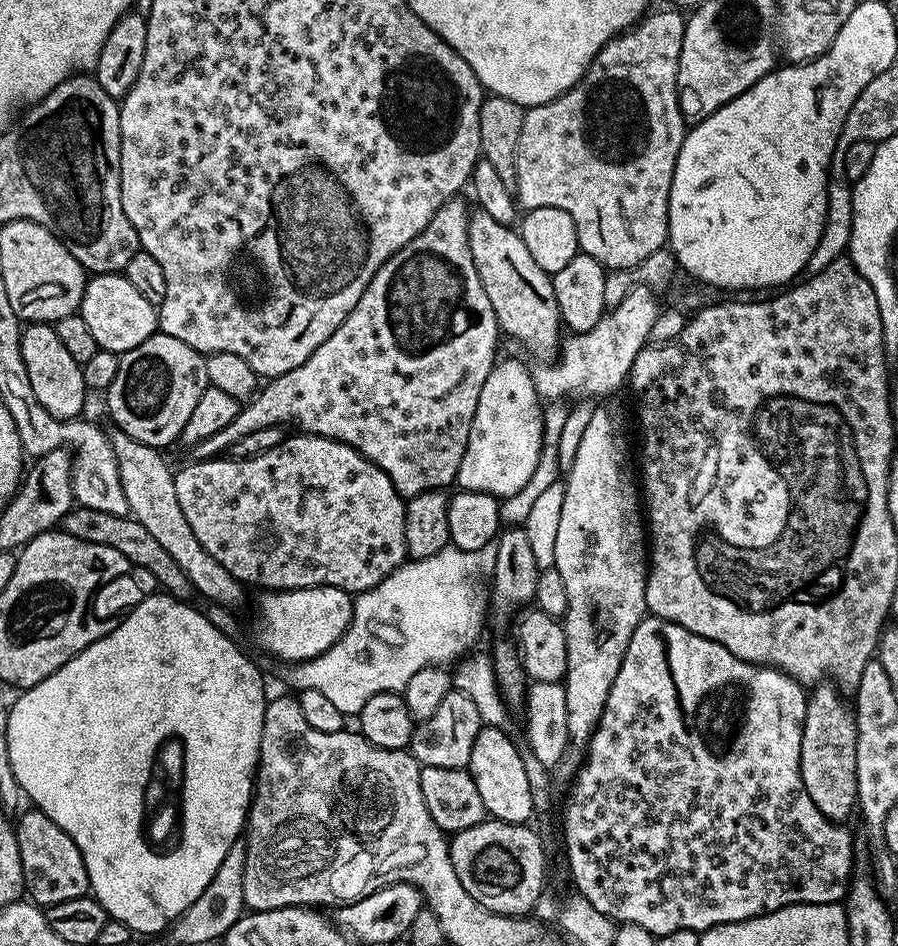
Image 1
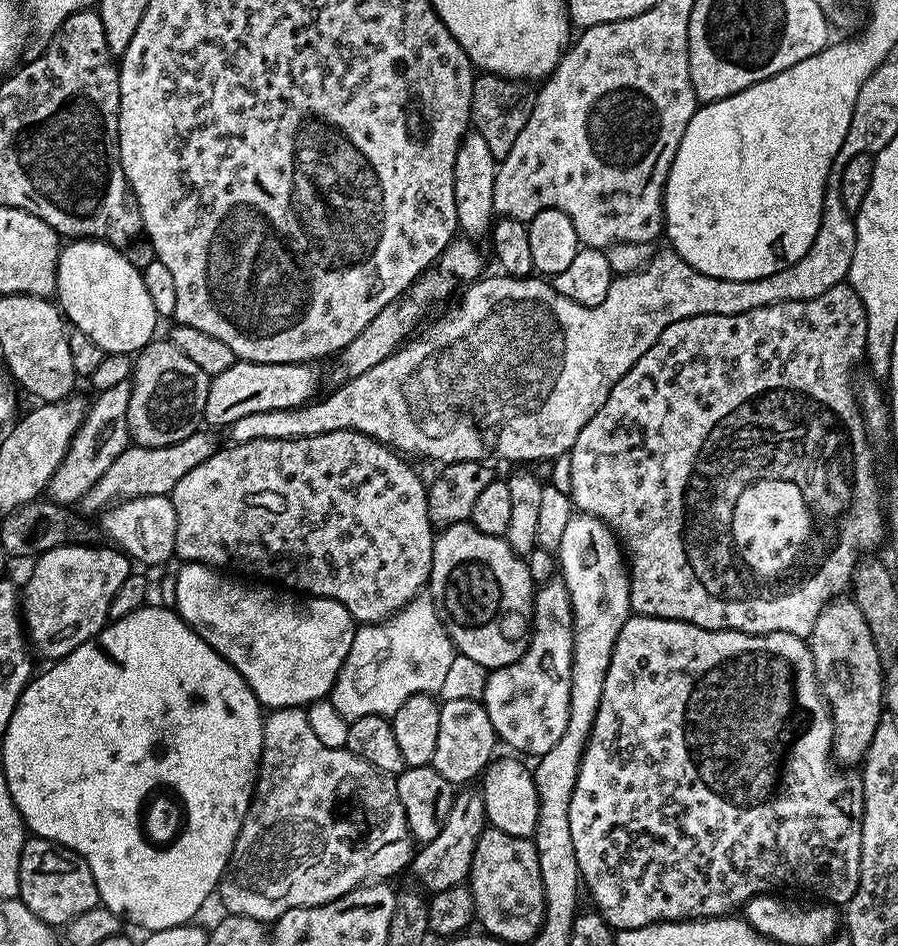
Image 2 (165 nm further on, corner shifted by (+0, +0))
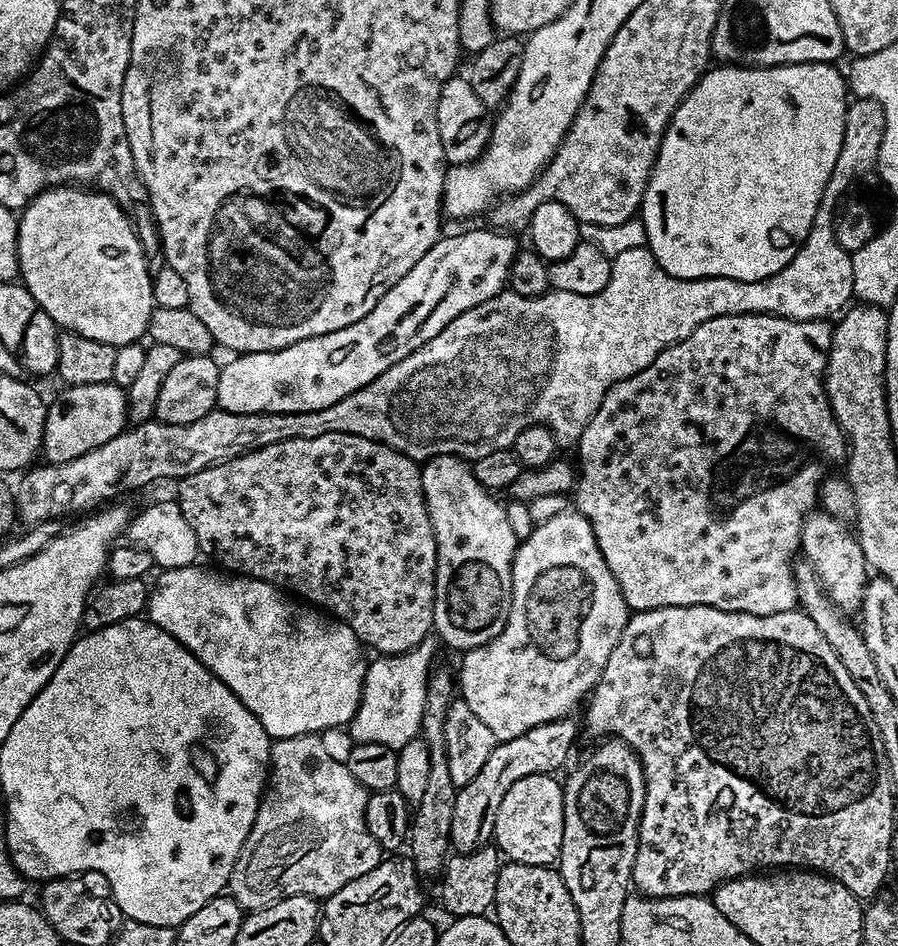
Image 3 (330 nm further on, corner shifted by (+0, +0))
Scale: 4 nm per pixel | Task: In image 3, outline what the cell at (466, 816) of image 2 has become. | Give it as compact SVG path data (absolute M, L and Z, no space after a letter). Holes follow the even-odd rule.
M572 718L546 722L542 726L534 726L534 730L526 730L518 738L501 740L496 749L486 758L478 775L470 778L466 786L456 793L454 802L454 820L450 822L450 844L457 853L473 852L485 847L493 839L494 822L500 817L498 806L502 806L502 798L518 778L526 778L530 774L552 774L568 760L572 752L572 743L576 740L576 724Z

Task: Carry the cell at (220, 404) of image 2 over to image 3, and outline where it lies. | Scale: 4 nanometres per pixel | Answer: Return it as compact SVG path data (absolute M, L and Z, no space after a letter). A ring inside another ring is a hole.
M485 228L460 232L457 236L441 235L440 240L430 246L426 254L422 254L414 270L403 276L389 292L382 294L378 306L374 306L374 310L366 314L366 318L330 334L294 342L277 352L245 352L232 358L228 365L225 363L220 369L217 405L223 411L234 414L313 412L326 406L334 406L334 402L362 390L370 382L374 382L374 378L390 370L390 366L402 362L402 358L426 346L430 338L438 338L438 334L442 334L442 330L446 330L446 326L450 326L450 322L454 322L458 314L477 308L482 302L505 291L510 266L518 251L517 237L504 230Z

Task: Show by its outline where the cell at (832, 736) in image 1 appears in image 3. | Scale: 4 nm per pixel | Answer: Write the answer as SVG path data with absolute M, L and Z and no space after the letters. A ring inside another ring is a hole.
M813 510L804 520L800 546L803 559L811 563L829 602L839 612L859 613L860 606L864 603L864 587L869 582L870 569L864 560L862 546L855 531L823 510Z

